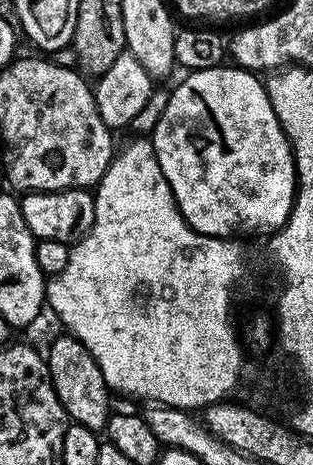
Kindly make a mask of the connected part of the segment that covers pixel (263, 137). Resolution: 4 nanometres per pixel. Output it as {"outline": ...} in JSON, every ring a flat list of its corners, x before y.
{"outline":[[239,67,233,68,233,73,220,73,206,69,194,69,180,86,175,86,170,95,170,103,166,103,166,111,162,111,162,119,158,119,158,127,150,135,150,140,158,163,162,167,162,175,166,175,166,183,170,183,170,191,174,191,174,199,178,203,180,213,186,223,194,231,207,237,222,237,225,239,241,239,240,237,260,237,271,235,281,229,292,213,292,204,296,202,296,161,292,157,292,147,284,128,278,123,278,115,274,115,274,107,268,98,265,82,257,74]]}

